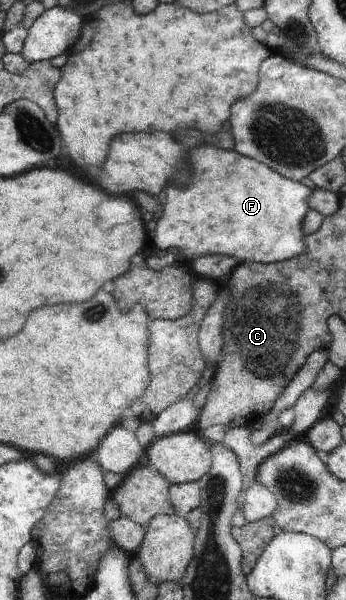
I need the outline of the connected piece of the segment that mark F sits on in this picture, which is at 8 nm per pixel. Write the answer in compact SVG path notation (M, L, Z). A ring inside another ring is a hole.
M202 146L198 150L190 150L187 154L189 163L188 184L186 186L170 186L166 188L166 204L152 221L153 242L160 250L176 251L184 254L187 260L194 260L204 254L226 254L244 262L282 262L299 257L307 252L304 244L302 222L308 214L308 198L312 190L306 184L286 180L284 175L272 172L268 166L238 156L233 150L220 147Z

